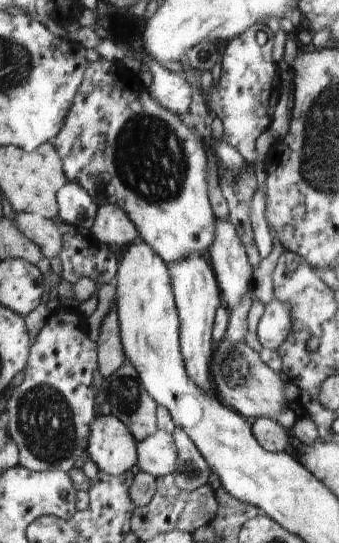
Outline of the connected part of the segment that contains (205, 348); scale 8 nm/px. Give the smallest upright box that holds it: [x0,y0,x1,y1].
[166,253,224,396]

